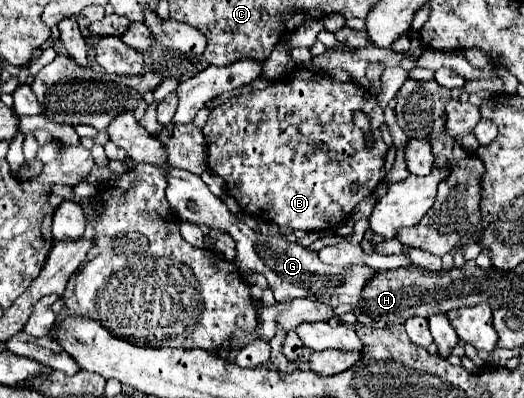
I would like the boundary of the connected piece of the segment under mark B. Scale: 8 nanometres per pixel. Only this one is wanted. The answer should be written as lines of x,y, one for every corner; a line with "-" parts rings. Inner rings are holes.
296,68
286,80
272,82
262,90
238,94
210,110
204,126
204,136
208,142
208,168
226,182
226,192
236,198
242,212
304,232
324,228
332,230
354,210
360,200
370,196
386,176
386,144
380,136
382,122
382,108
366,88
354,82
338,82
322,70
-
354,110
362,110
370,116
370,144
366,142
366,134
352,122
-
352,182
360,184
358,194
350,192

